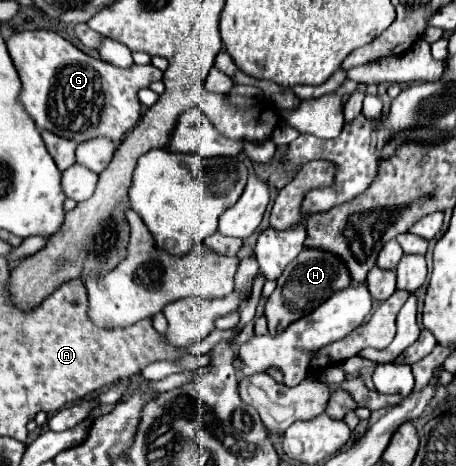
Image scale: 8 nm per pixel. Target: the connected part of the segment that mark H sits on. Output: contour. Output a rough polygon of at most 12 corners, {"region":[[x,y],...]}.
{"region":[[304,248],[266,300],[272,334],[352,284],[344,260]]}

